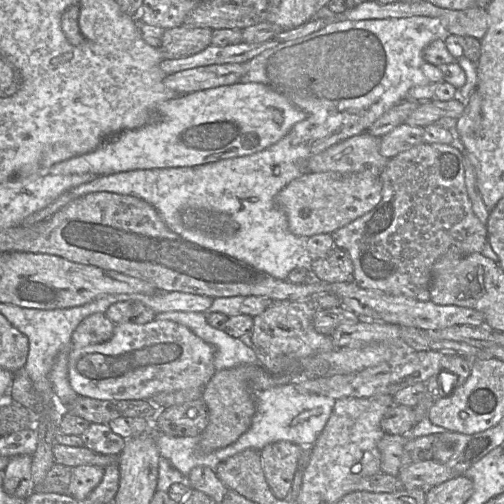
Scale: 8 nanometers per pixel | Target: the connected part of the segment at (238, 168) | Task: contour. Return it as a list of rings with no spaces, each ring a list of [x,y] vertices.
[[[325,5],[314,15],[312,19],[320,18],[329,20],[330,22],[324,27],[307,34],[302,37],[295,38],[276,44],[274,47],[267,49],[257,56],[250,59],[248,63],[248,69],[242,82],[256,82],[261,83],[278,94],[287,98],[292,104],[306,113],[305,119],[296,123],[291,130],[278,142],[270,147],[247,156],[234,157],[228,159],[222,159],[215,162],[210,162],[193,167],[170,167],[170,168],[151,168],[151,169],[138,169],[125,172],[118,172],[109,175],[101,175],[94,178],[92,181],[81,184],[71,190],[63,193],[53,203],[47,207],[39,210],[32,215],[28,216],[21,225],[31,226],[41,223],[49,219],[55,212],[67,205],[72,200],[82,197],[92,192],[111,192],[122,195],[131,195],[138,197],[150,205],[152,205],[160,214],[166,225],[175,233],[182,236],[184,239],[193,242],[203,248],[226,253],[232,257],[242,260],[253,267],[266,272],[274,278],[280,280],[286,280],[289,273],[296,267],[304,267],[310,272],[311,259],[307,256],[307,250],[305,249],[304,239],[293,234],[288,226],[288,220],[285,213],[276,205],[277,194],[291,181],[307,173],[307,161],[323,152],[330,146],[352,137],[357,134],[364,133],[380,116],[387,112],[390,108],[396,106],[405,100],[407,93],[410,89],[417,86],[426,86],[430,80],[422,72],[422,65],[425,63],[423,59],[423,50],[433,41],[444,41],[447,37],[452,35],[441,23],[439,18],[427,17],[427,16],[412,16],[408,18],[386,18],[386,19],[368,19],[368,20],[338,20],[335,13],[331,12]]]

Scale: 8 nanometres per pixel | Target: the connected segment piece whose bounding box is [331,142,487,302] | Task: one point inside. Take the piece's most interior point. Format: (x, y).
(425, 212)

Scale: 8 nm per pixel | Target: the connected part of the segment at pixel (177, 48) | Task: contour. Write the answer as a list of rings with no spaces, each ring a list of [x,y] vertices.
[[[183,25],[165,29],[159,49],[168,58],[190,56],[211,45],[212,32],[211,28]]]

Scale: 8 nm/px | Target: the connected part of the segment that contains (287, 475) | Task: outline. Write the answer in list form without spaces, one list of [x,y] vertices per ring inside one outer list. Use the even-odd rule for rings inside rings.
[[[281,440],[267,444],[259,452],[265,479],[271,491],[279,501],[285,501],[304,448]]]

